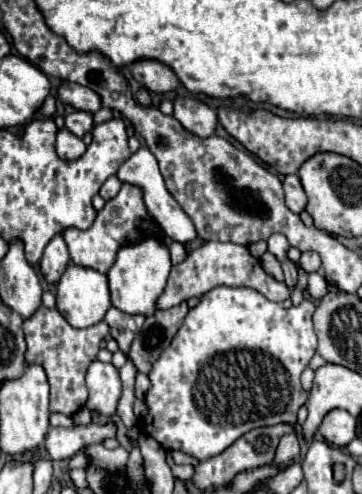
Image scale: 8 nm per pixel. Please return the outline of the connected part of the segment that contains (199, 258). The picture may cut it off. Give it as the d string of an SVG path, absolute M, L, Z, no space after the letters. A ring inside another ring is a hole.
M204 242L202 246L198 246L196 250L192 250L188 254L188 258L180 264L176 264L170 272L168 284L162 292L162 296L156 302L158 310L168 310L172 306L178 306L190 298L200 298L206 292L210 292L216 286L246 286L246 288L254 288L260 294L264 294L268 300L272 302L284 302L286 298L290 298L290 290L286 288L284 282L278 282L276 278L268 276L264 272L264 268L260 266L260 260L254 258L246 246L238 246L232 242Z

